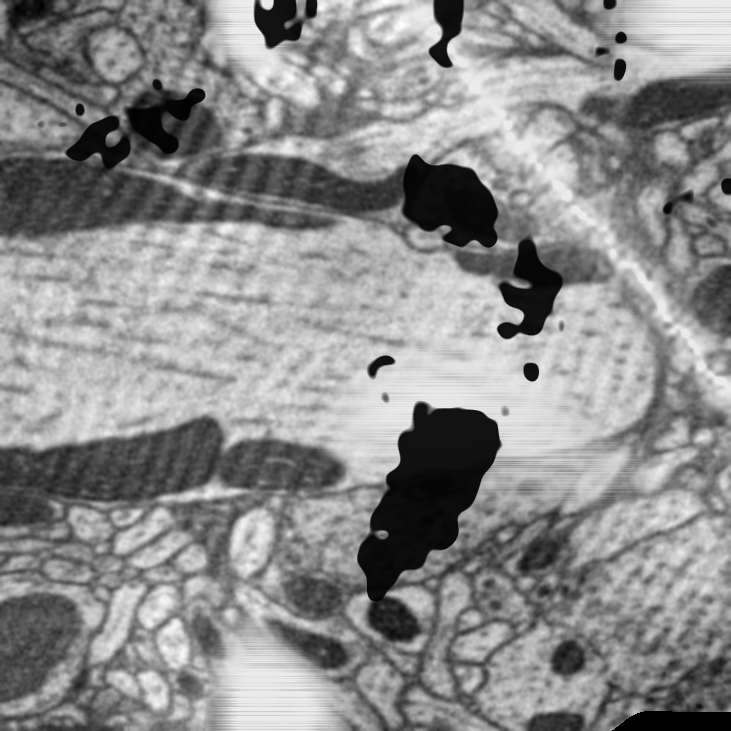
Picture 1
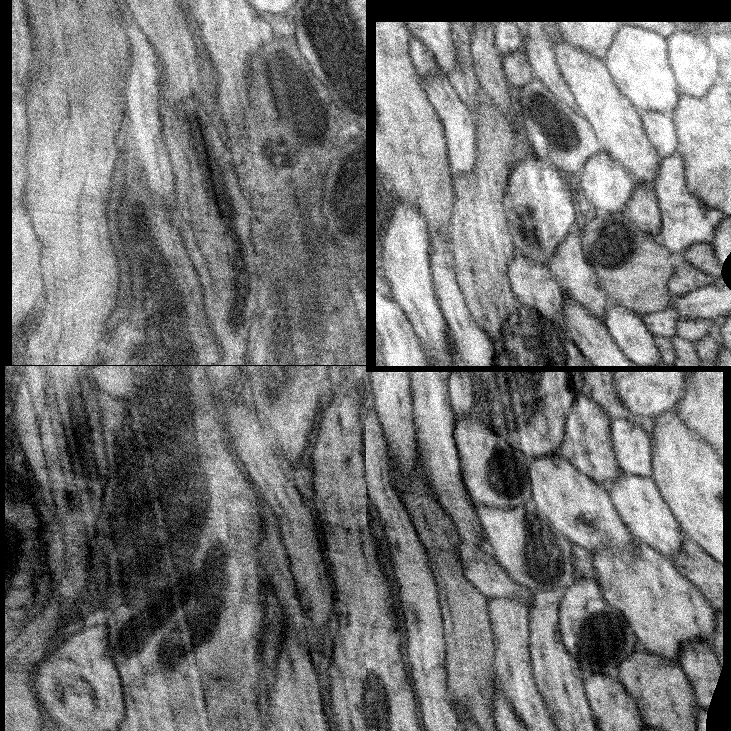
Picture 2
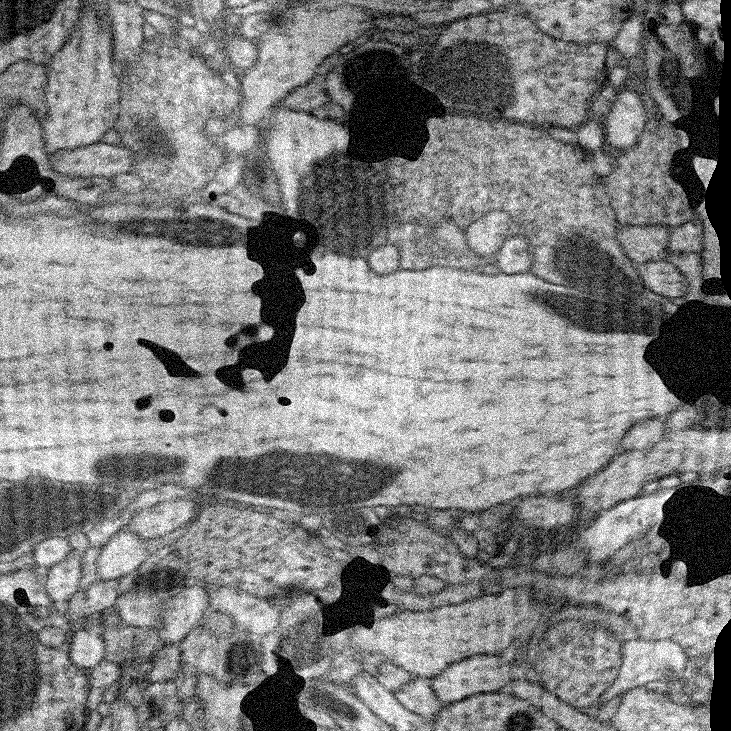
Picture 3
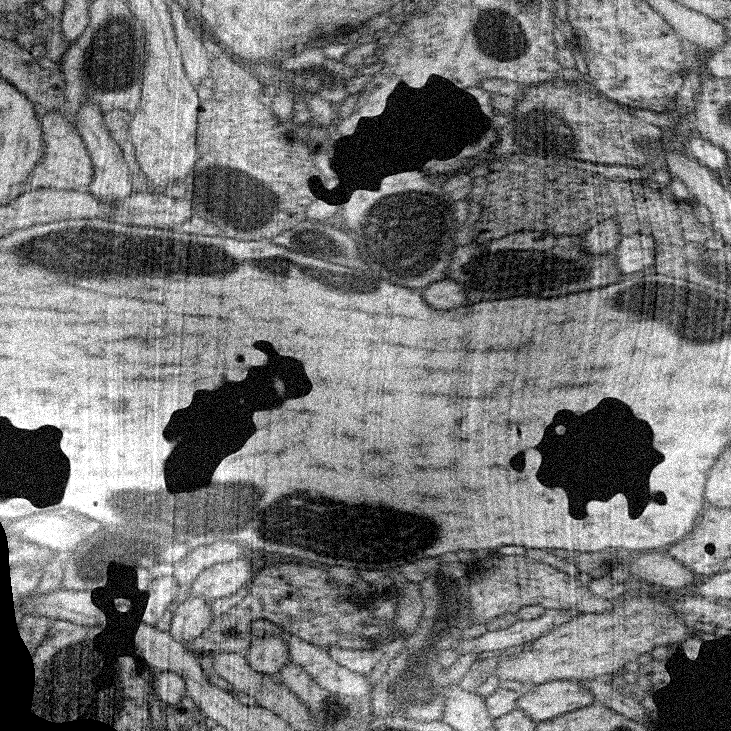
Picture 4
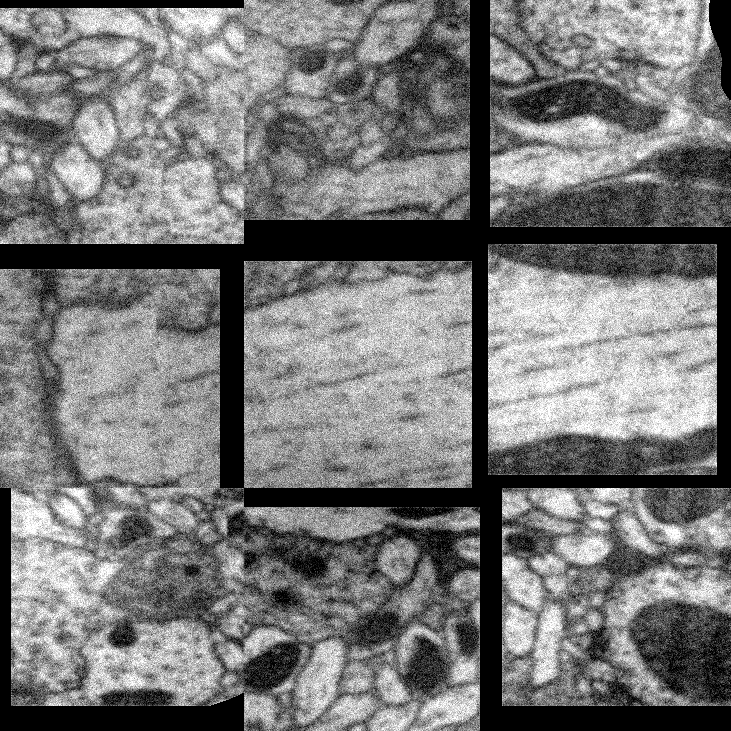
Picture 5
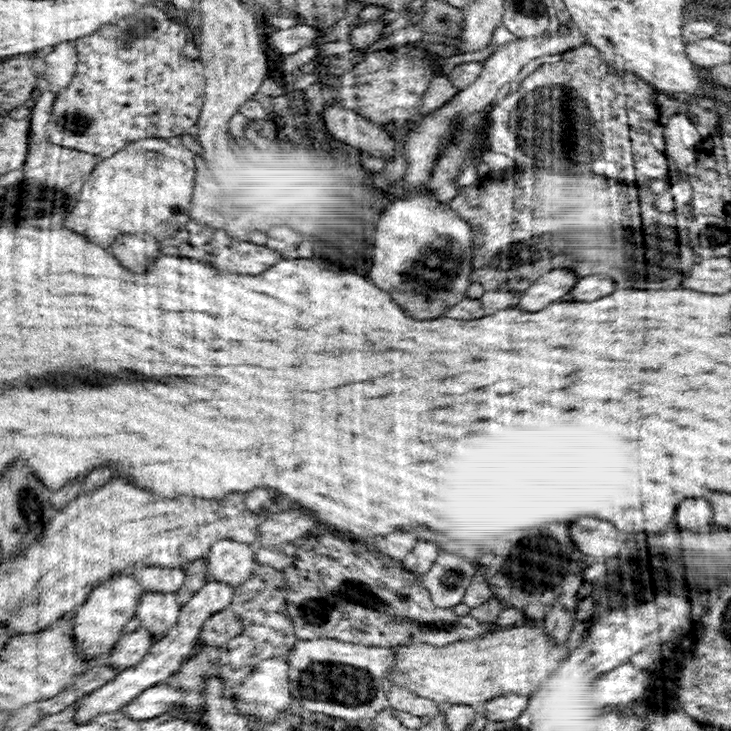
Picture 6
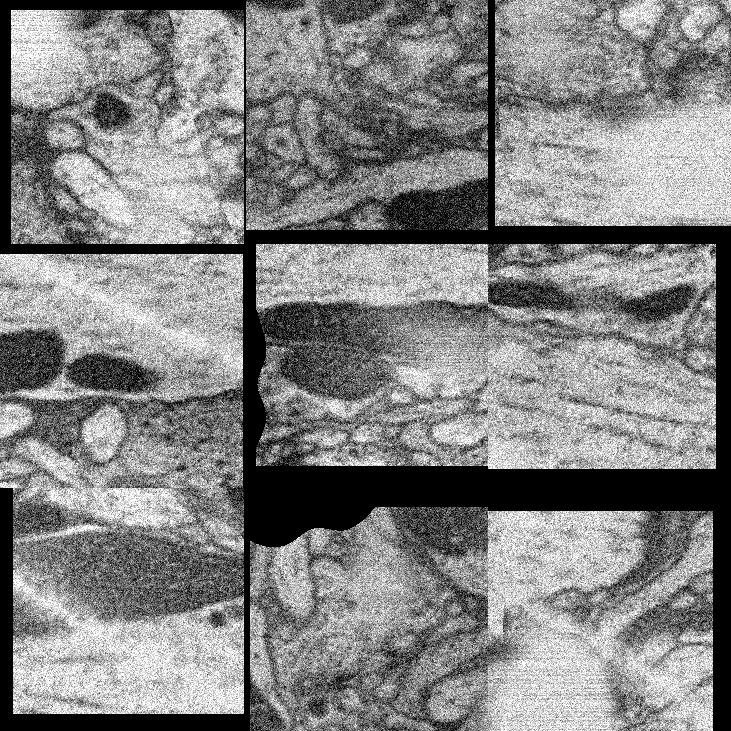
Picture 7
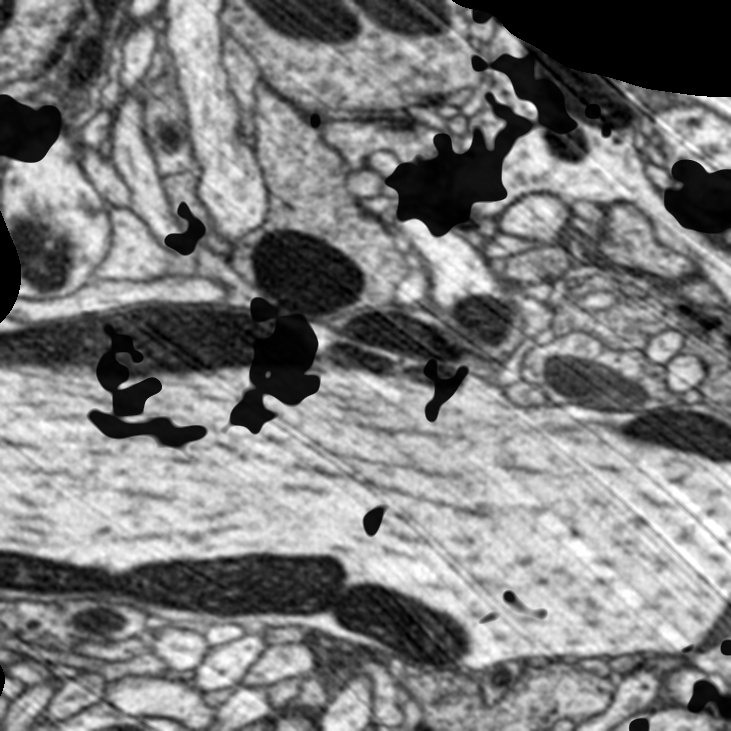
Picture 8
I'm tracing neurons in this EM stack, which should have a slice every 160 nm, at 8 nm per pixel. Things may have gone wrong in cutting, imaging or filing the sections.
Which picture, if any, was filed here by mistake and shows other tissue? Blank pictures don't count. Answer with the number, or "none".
2

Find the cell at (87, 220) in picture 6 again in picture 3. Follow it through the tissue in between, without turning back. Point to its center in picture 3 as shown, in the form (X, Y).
(84, 87)

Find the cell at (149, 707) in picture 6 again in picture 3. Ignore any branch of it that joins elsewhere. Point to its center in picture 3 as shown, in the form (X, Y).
(87, 651)

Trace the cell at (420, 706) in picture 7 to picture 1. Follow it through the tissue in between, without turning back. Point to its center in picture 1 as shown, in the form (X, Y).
(66, 41)

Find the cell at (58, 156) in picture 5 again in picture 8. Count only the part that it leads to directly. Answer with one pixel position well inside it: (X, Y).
(685, 372)

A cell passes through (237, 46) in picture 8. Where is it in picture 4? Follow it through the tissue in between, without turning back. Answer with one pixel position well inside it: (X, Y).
(195, 59)

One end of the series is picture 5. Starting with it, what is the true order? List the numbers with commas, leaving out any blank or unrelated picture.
5, 7, 1, 8, 4, 3, 6

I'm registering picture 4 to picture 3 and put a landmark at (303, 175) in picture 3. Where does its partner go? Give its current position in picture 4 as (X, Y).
(372, 217)

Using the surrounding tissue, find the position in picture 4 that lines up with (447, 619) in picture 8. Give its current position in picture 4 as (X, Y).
(374, 520)

